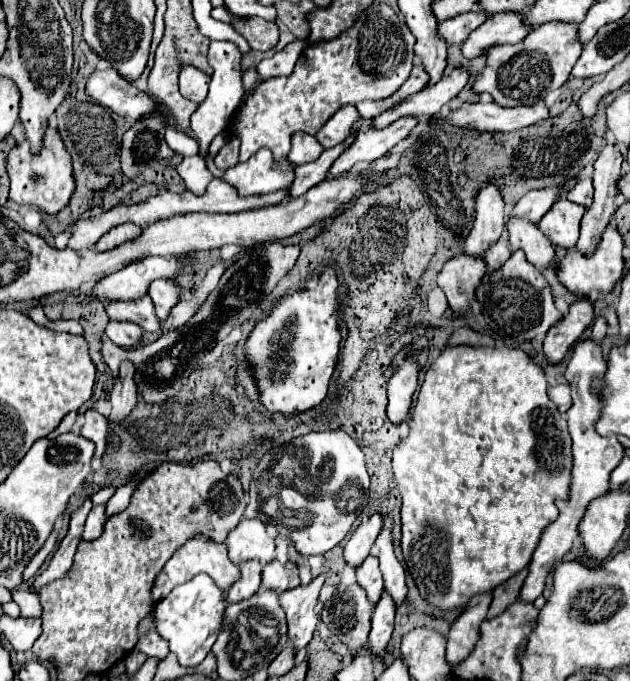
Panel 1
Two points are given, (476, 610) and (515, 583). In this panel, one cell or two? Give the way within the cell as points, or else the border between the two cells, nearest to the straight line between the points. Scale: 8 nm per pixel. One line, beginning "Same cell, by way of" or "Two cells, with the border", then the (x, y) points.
Two cells, with the border (486, 619), (488, 610), (490, 609), (490, 604), (493, 600), (493, 591)

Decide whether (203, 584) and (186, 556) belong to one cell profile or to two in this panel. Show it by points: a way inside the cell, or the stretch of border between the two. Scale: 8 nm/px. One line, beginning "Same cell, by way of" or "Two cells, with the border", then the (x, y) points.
Two cells, with the border (153, 605), (156, 605), (162, 598), (165, 598), (174, 588), (189, 582), (194, 576), (201, 573), (208, 574), (220, 587), (220, 590), (226, 593)

